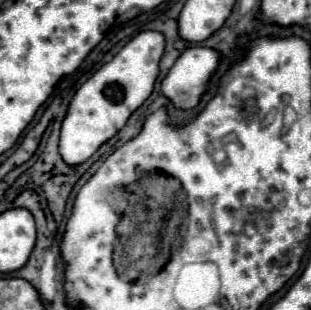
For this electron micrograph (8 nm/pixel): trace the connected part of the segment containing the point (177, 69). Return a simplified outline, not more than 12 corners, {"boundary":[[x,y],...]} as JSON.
{"boundary":[[185,49],[161,93],[177,109],[193,109],[209,89],[221,55]]}

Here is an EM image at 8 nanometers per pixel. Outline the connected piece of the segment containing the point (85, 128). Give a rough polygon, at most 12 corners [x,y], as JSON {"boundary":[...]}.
{"boundary":[[143,31],[79,87],[61,125],[87,161],[147,101],[165,37]]}

